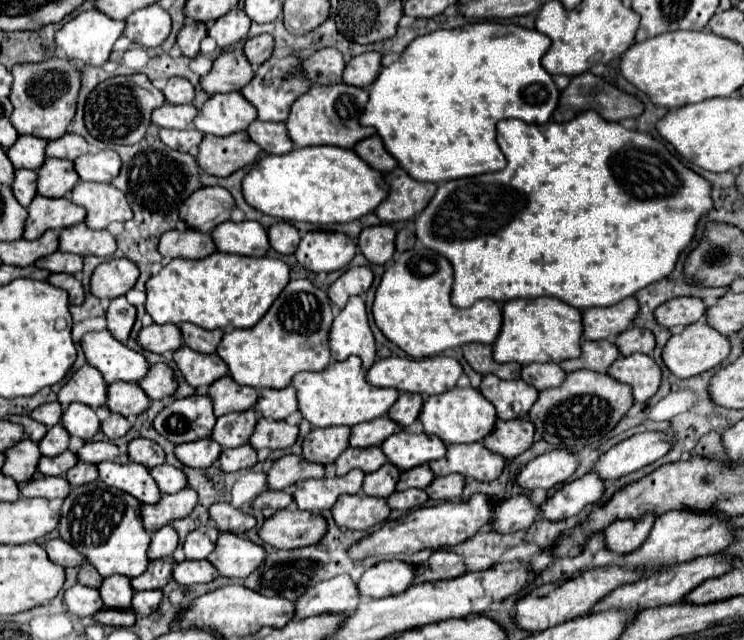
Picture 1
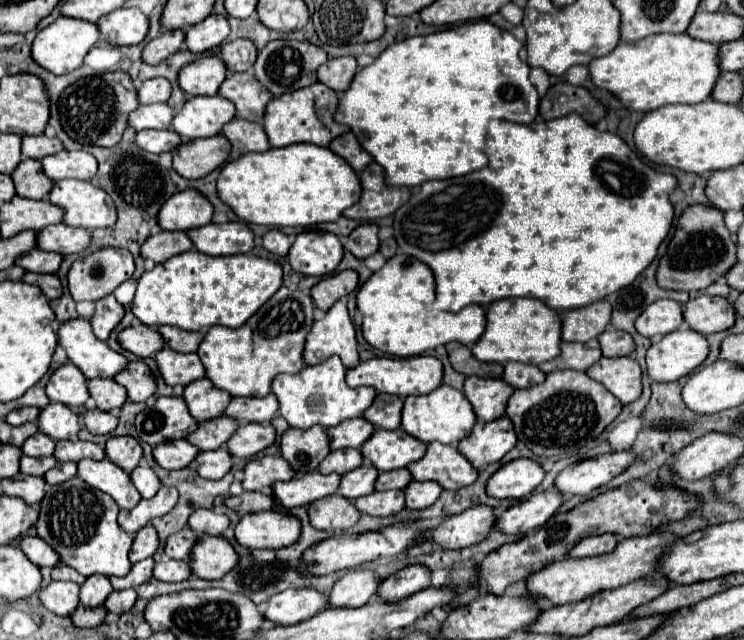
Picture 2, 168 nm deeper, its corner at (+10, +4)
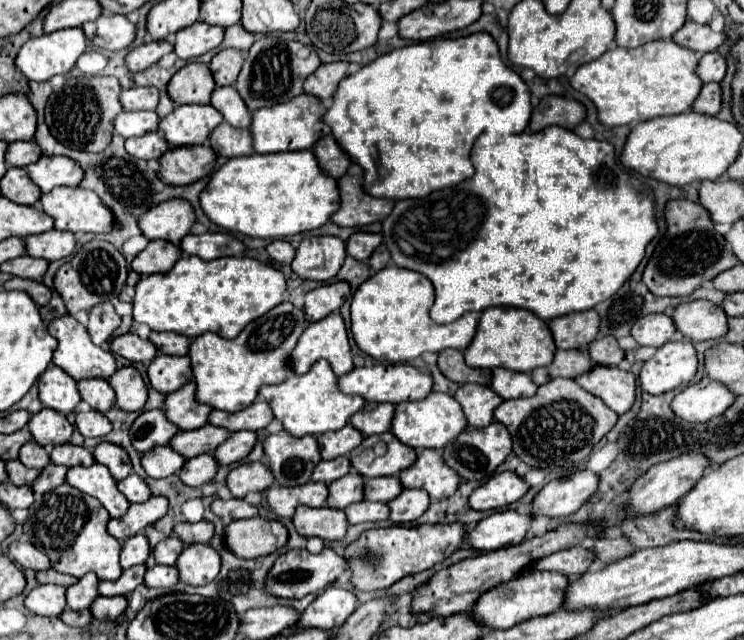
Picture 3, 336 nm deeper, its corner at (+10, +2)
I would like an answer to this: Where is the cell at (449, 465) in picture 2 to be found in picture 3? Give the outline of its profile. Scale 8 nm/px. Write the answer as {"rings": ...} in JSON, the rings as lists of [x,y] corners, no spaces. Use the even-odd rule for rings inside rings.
{"rings":[[[420,450],[416,462],[398,478],[404,488],[424,488],[432,500],[450,498],[460,482],[460,476],[442,462],[436,450]]]}

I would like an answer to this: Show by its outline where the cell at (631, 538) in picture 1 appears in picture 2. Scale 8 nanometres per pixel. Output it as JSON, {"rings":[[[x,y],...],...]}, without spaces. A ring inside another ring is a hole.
{"rings":[[[606,532],[604,536],[588,536],[582,538],[572,550],[570,556],[572,558],[584,558],[584,556],[598,556],[598,554],[606,554],[612,552],[618,544],[618,536],[612,536],[610,532]]]}

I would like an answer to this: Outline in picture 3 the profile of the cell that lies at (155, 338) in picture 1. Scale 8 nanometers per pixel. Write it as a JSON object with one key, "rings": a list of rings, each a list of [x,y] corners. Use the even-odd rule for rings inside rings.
{"rings":[[[122,334],[110,342],[110,350],[118,356],[128,358],[130,362],[148,364],[156,356],[156,346],[148,340],[138,338],[136,334]]]}

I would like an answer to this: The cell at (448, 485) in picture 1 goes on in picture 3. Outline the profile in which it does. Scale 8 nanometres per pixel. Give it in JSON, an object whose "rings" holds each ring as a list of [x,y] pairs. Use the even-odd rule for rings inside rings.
{"rings":[[[402,490],[398,498],[394,498],[388,508],[390,508],[390,522],[392,524],[406,524],[416,518],[420,518],[430,506],[430,498],[426,490]]]}

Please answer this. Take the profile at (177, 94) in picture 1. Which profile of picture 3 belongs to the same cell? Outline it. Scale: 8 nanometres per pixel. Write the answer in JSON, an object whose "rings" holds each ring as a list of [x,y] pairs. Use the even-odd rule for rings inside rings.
{"rings":[[[132,88],[120,94],[120,104],[124,110],[156,110],[158,90],[156,88]]]}

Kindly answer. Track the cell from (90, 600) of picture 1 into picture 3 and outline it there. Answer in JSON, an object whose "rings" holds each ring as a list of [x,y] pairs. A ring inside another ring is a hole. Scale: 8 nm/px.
{"rings":[[[38,584],[24,598],[24,606],[38,616],[58,616],[66,608],[66,588],[56,584]]]}

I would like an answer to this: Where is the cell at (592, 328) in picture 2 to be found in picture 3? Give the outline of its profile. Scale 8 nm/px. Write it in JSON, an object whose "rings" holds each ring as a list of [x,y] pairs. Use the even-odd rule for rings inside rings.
{"rings":[[[586,310],[580,314],[568,314],[564,318],[554,318],[548,322],[556,348],[562,350],[584,350],[596,338],[600,318],[596,310]]]}

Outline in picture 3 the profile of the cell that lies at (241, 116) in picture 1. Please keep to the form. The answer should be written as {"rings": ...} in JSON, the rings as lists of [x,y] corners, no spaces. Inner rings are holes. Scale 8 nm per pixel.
{"rings":[[[178,106],[160,120],[160,130],[170,148],[208,144],[208,134],[222,122],[222,114],[212,106]]]}

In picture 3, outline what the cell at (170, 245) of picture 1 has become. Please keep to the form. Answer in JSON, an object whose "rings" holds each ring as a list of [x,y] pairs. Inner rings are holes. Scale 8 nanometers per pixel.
{"rings":[[[152,240],[152,242],[148,242],[146,250],[140,252],[132,260],[130,266],[134,272],[138,272],[142,276],[150,276],[150,274],[158,274],[158,272],[168,272],[180,256],[182,256],[180,248],[174,246],[172,242]]]}

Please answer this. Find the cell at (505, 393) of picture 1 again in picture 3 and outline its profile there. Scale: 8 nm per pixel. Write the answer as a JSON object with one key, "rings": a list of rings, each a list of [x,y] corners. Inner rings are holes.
{"rings":[[[464,384],[454,394],[456,402],[462,406],[466,420],[470,426],[484,428],[492,422],[492,412],[502,402],[496,392],[492,392],[488,386],[480,384]]]}

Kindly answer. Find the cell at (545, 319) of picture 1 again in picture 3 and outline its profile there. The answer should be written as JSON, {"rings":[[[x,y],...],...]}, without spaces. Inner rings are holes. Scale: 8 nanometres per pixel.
{"rings":[[[492,308],[484,310],[478,320],[476,336],[464,352],[464,360],[474,368],[508,368],[514,372],[532,372],[534,368],[548,366],[554,358],[556,346],[546,322],[536,318],[528,310],[516,308]]]}

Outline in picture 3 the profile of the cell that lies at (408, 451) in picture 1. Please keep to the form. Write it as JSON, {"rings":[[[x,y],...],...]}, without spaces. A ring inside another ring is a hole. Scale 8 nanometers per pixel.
{"rings":[[[392,432],[368,436],[364,442],[350,452],[352,468],[364,478],[396,476],[416,462],[416,452],[404,446]]]}

